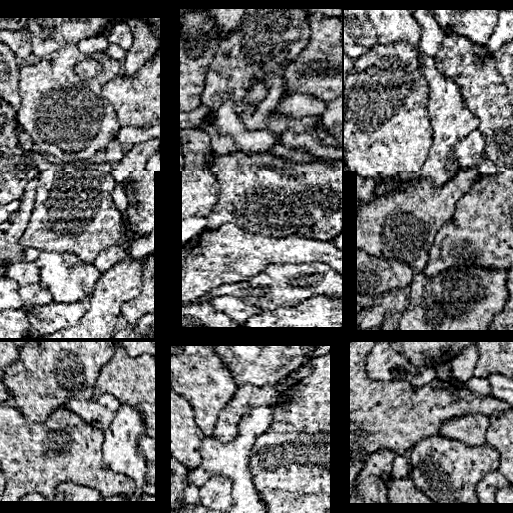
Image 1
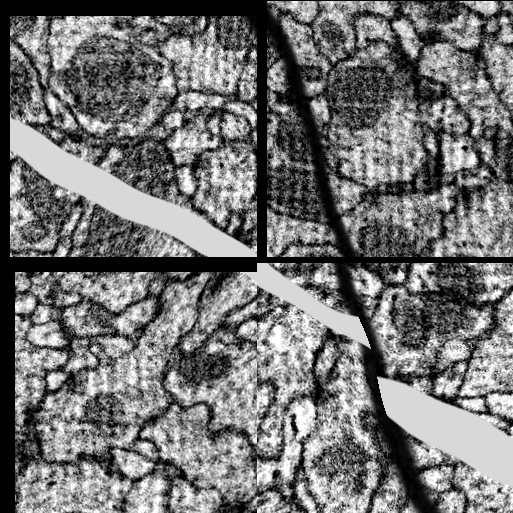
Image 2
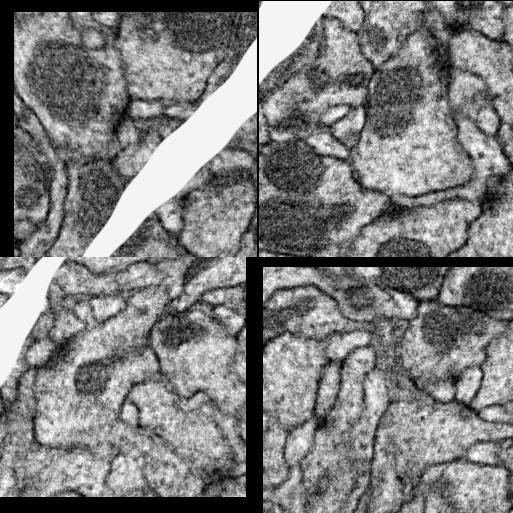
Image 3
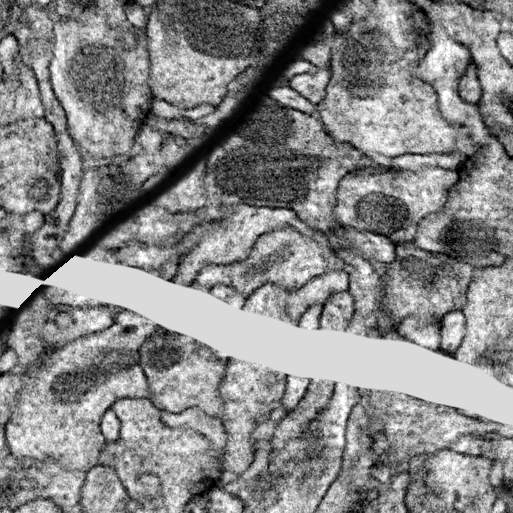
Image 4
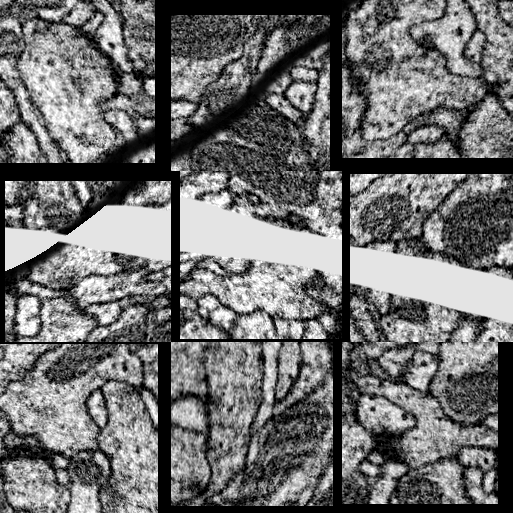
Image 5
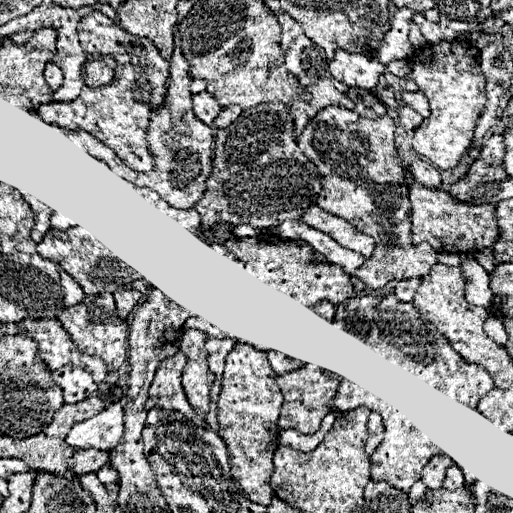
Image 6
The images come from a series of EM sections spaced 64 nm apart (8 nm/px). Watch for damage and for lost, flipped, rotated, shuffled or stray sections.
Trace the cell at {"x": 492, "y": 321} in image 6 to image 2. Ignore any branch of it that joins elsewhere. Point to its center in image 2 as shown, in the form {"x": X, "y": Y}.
{"x": 55, "y": 379}

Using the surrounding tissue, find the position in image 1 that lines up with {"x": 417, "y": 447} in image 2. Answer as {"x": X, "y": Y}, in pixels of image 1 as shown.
{"x": 458, "y": 401}

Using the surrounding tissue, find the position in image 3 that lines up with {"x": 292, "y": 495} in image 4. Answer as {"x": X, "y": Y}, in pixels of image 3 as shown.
{"x": 325, "y": 511}

